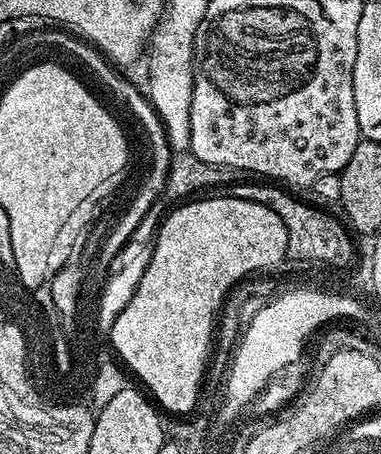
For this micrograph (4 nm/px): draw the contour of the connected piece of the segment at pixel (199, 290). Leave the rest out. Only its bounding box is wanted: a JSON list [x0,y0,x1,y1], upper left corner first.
[111,196,288,413]

